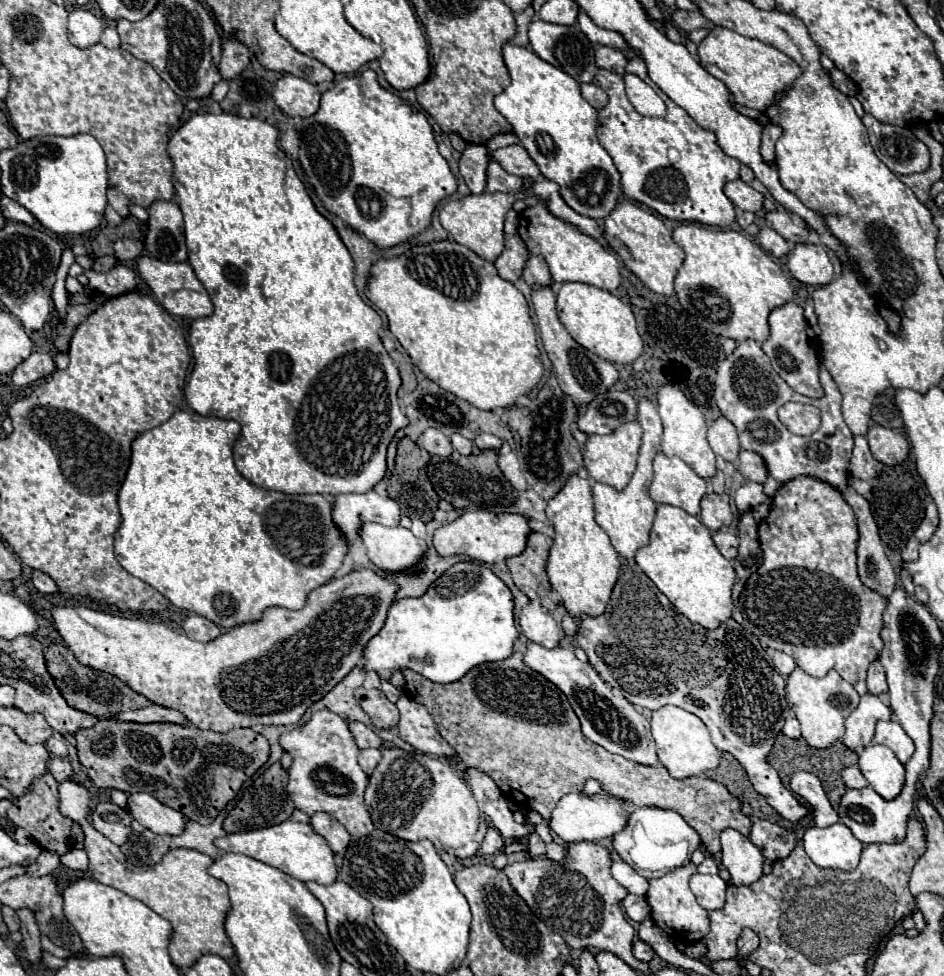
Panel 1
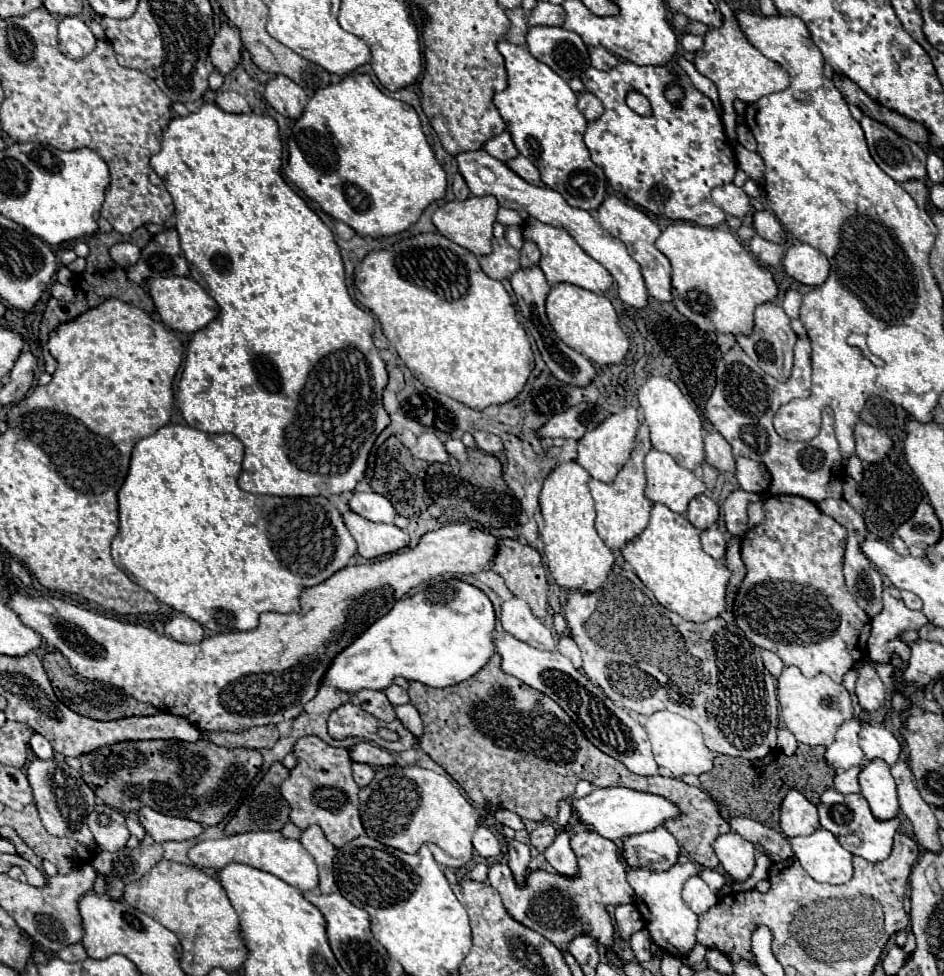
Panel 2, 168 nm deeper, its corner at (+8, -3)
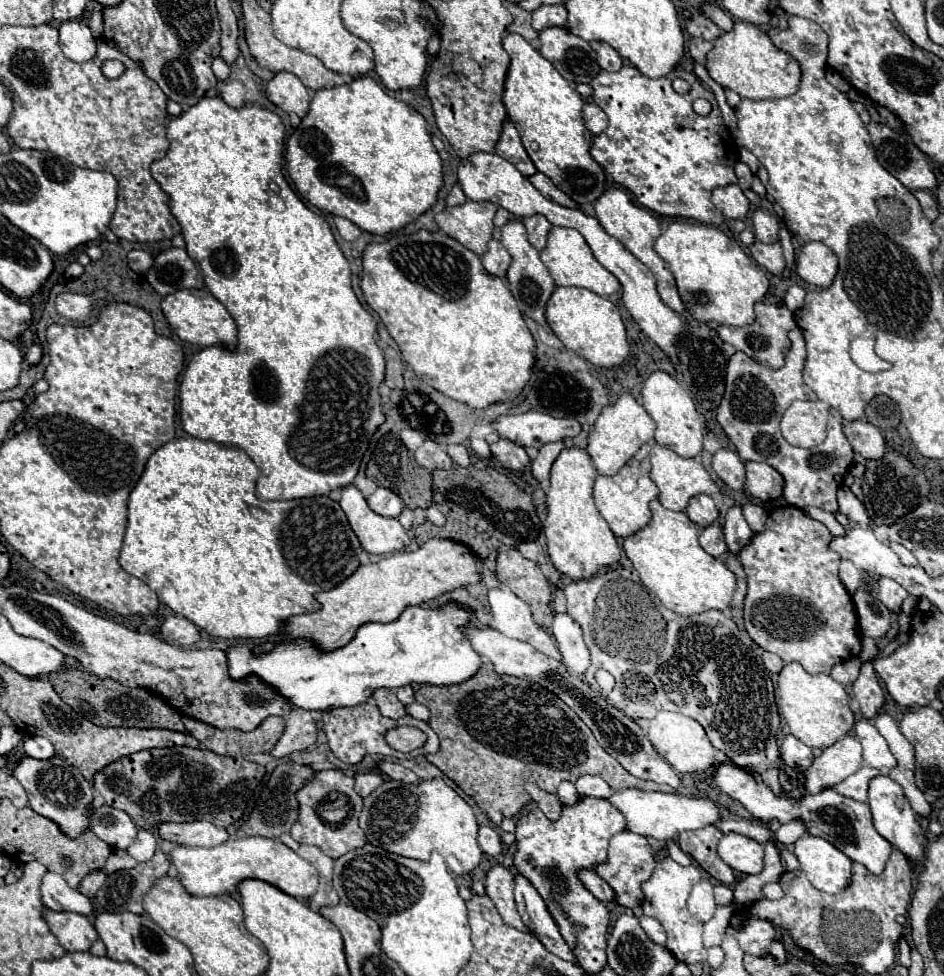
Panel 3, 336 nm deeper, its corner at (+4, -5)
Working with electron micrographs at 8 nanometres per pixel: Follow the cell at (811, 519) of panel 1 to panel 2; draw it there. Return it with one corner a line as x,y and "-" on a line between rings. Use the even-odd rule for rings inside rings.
772,495
764,501
766,519
752,527
742,539
742,559
746,563
746,577
734,599
734,617
746,637
772,653
786,665
794,665
804,677
826,673
836,683
862,659
866,659
866,641
872,631
872,619
852,599
846,589
842,563
848,533
836,519
824,515
816,503
796,495

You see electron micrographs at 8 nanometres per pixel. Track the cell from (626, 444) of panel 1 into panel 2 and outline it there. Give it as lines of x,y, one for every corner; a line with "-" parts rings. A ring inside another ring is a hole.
624,407
620,413
610,415
604,423
600,423
594,431
588,431
578,441
578,457
576,463
580,463
594,479
602,483
612,483
616,479
620,467
630,459
630,451
634,447
634,437
638,431
638,419
634,407

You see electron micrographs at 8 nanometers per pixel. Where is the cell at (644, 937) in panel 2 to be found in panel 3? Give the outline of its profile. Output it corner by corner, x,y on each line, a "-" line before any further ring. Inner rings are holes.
642,915
642,917
640,917
640,925
642,925
642,929
648,933
648,937
650,937
654,943
658,943
658,945
664,945
664,943
666,943
666,933
664,933
664,927
660,925
660,921
656,921
654,917

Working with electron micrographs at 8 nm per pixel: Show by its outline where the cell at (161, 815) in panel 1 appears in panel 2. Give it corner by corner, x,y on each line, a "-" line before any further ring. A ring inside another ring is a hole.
140,807
136,811
140,825
146,829
146,833
156,841
186,841
192,837
198,837
202,833
202,825
190,819
180,819
180,817
170,817
162,815
150,807

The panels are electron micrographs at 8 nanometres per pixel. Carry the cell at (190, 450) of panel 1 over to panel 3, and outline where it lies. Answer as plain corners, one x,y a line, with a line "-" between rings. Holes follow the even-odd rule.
184,437
184,439
174,439
166,445
162,445
158,451
152,453
152,457
146,463
146,469
130,493
128,501
128,527
124,535
124,545
120,551
120,565
134,577
142,579
162,603
166,603
174,613
184,615
188,621
192,621
196,627
204,629
212,637
220,639
266,639
274,637
280,633
282,625
302,613
312,613
320,609
320,603
316,601
316,593
334,589
340,585
344,579
348,579
358,567
360,567
360,541
356,533
352,531
342,507
332,501
330,497
312,497
312,499
292,499
292,501
260,501
254,495
256,489
256,479
260,471
254,465
254,461
238,447
230,445
220,445
214,441
202,441
194,437

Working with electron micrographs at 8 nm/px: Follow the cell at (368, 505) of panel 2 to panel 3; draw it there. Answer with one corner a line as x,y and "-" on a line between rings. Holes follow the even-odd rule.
378,487
368,497
368,503
370,503
372,511
376,511
378,515
384,515
384,517
398,517
400,511
404,509
404,501
400,499
400,495
386,487

